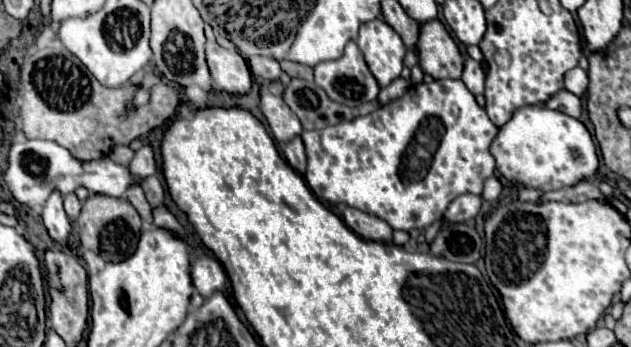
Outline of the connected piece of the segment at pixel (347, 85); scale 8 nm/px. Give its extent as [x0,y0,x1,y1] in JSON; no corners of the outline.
[313,42,379,106]

